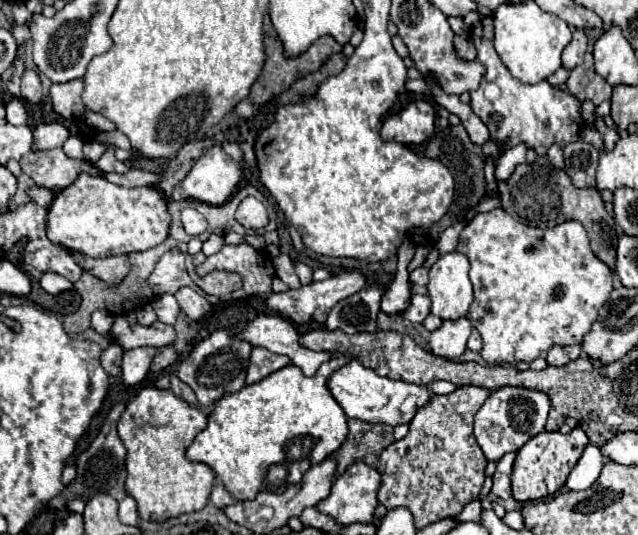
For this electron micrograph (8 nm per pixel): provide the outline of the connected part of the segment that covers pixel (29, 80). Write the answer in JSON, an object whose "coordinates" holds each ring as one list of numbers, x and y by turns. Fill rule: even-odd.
{"coordinates":[[25,71,21,77,21,97,27,103,39,103,43,93,41,93,41,81,35,71]]}

